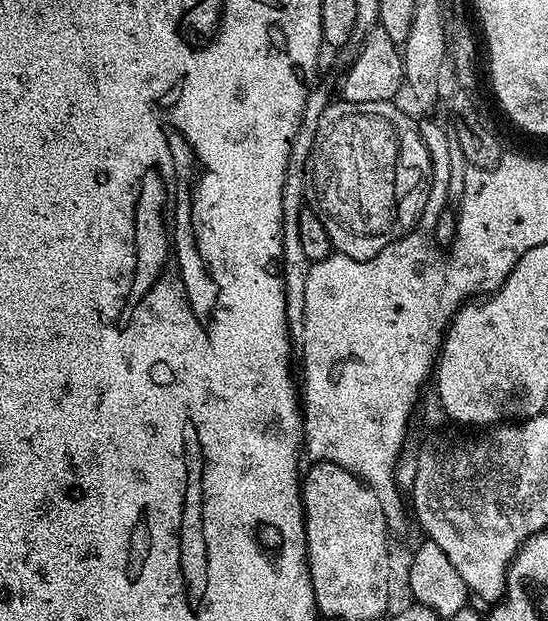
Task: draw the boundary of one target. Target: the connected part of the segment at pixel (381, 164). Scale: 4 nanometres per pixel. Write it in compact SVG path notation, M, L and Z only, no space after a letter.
M337 101L337 103L333 102L328 106L326 113L322 113L322 121L318 121L318 137L314 141L314 149L308 162L308 198L306 203L313 213L321 219L333 248L339 254L351 259L374 257L382 249L386 249L386 245L390 245L394 240L400 239L404 235L409 235L419 224L422 213L428 204L428 194L432 188L432 166L430 165L428 150L420 136L417 120L412 120L402 108L395 107L396 105L392 101L387 103L345 103Z

